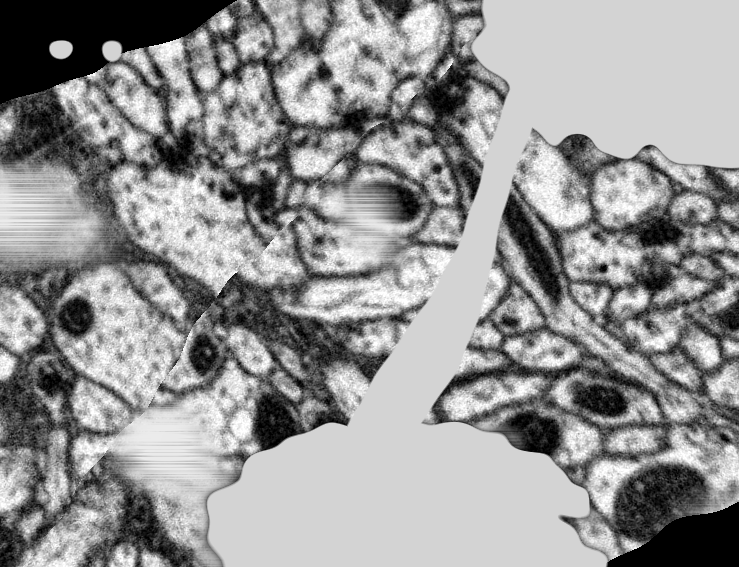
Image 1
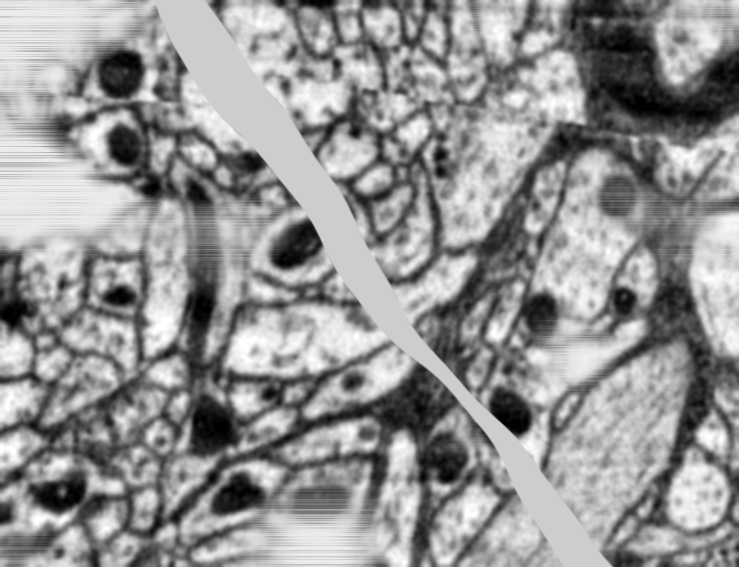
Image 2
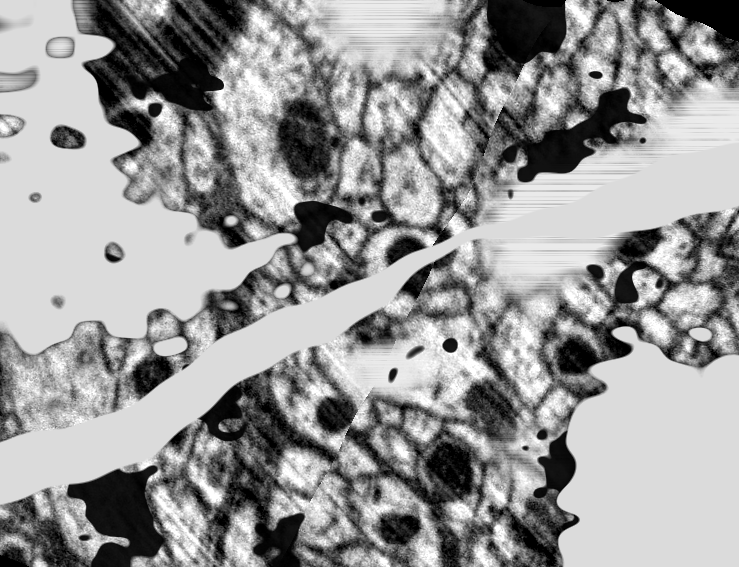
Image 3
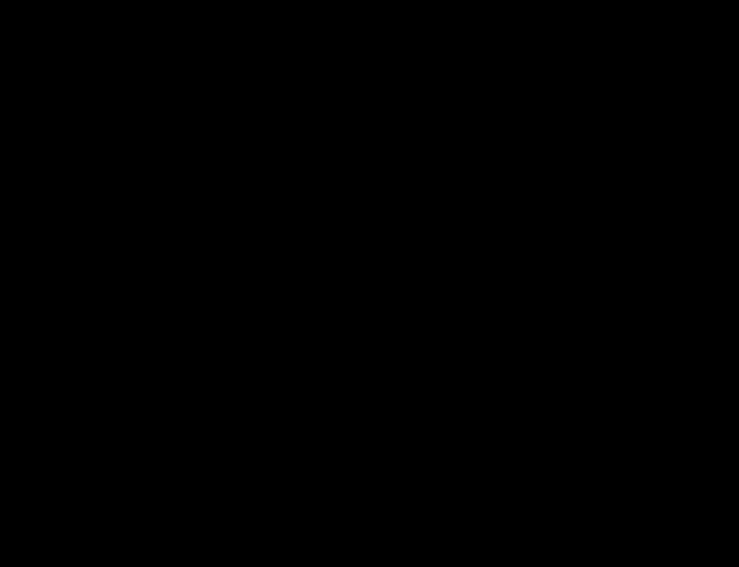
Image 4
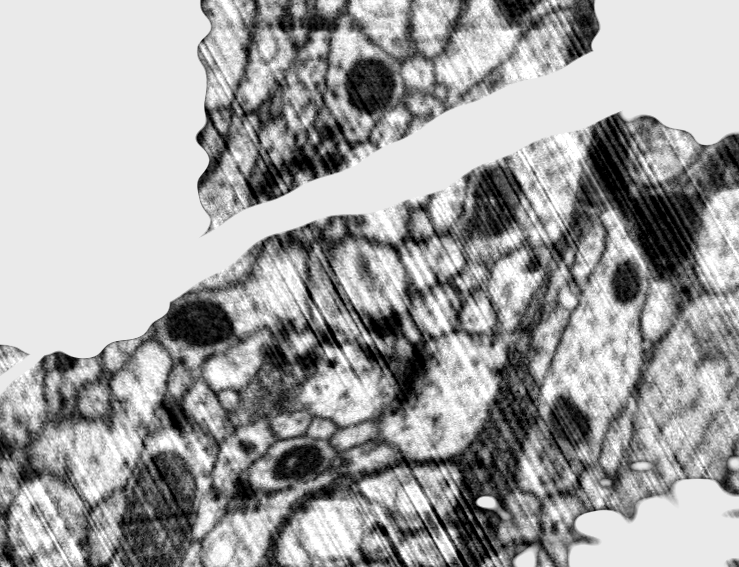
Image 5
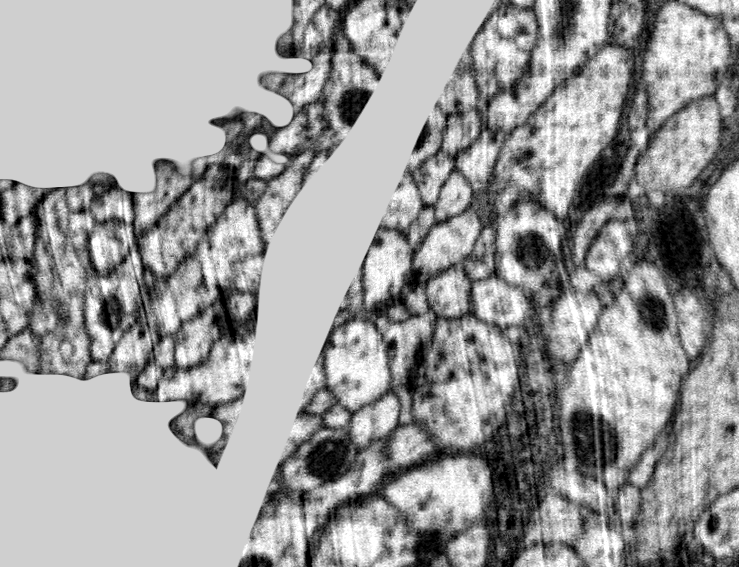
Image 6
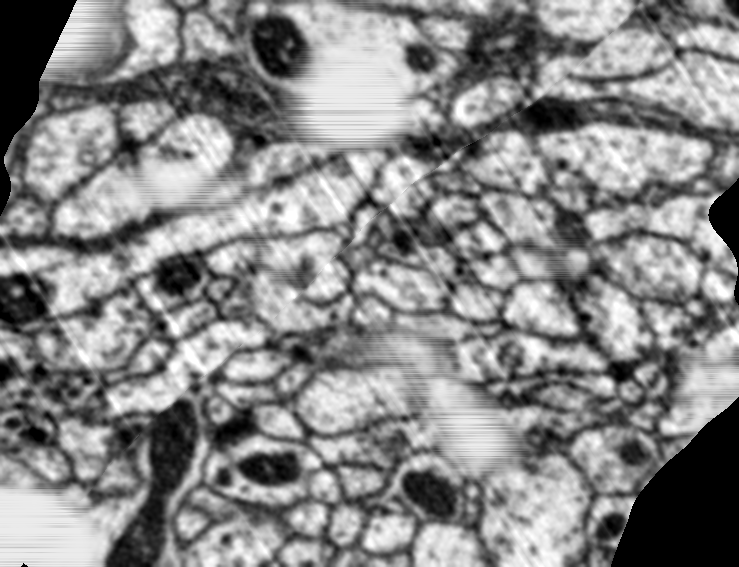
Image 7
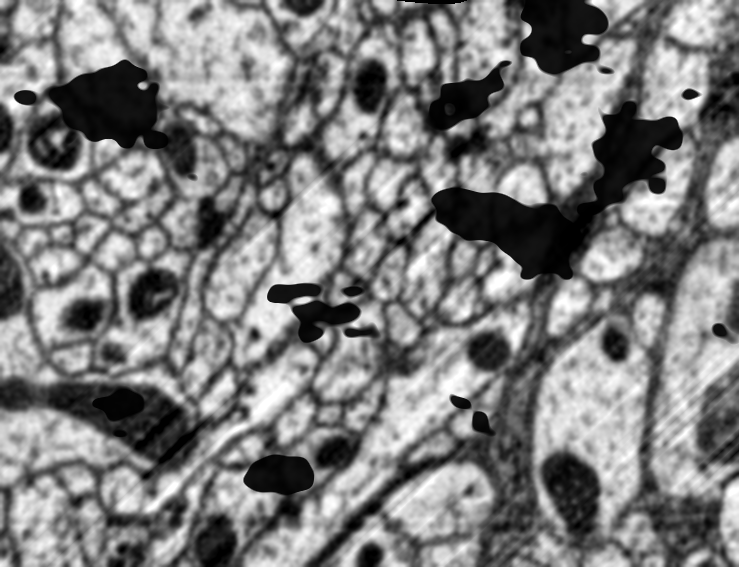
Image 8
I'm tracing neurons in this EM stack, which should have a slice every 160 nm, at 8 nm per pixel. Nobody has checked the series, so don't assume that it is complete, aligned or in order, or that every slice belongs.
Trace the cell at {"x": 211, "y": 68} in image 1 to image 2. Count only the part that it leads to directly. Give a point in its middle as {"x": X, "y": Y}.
{"x": 433, "y": 39}

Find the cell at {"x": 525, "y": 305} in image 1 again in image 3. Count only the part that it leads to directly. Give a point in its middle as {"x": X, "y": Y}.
{"x": 423, "y": 429}

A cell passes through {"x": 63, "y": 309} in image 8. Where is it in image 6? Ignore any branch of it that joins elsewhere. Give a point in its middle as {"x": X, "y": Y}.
{"x": 0, "y": 293}

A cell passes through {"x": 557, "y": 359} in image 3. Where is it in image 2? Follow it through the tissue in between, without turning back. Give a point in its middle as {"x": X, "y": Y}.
{"x": 116, "y": 287}

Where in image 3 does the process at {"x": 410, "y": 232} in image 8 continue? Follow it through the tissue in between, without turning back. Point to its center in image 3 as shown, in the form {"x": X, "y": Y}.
{"x": 391, "y": 111}

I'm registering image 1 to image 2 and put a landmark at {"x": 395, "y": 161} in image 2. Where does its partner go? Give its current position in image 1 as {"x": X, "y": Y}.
{"x": 271, "y": 201}

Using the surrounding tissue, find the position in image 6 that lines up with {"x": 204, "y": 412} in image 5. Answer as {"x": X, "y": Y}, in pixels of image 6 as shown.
{"x": 173, "y": 383}

